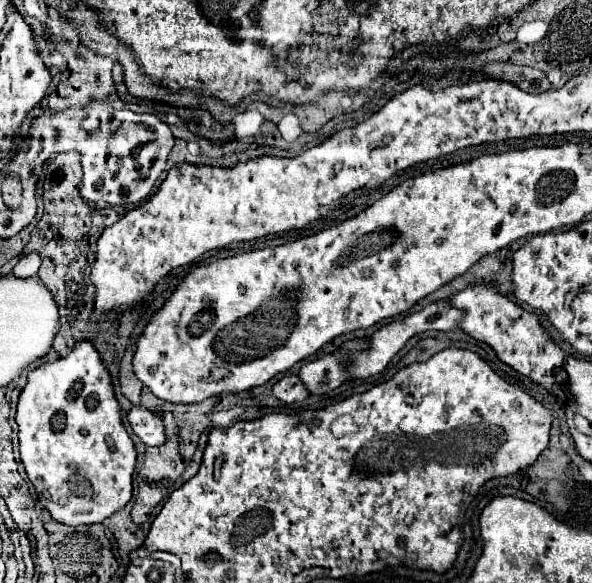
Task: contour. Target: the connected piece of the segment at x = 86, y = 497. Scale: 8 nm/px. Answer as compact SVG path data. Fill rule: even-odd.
M91 340L75 342L65 358L45 362L29 372L27 386L19 396L15 420L19 426L19 450L25 472L39 500L57 522L69 526L99 524L123 510L131 500L137 450L125 430L123 408L115 398L109 368Z

